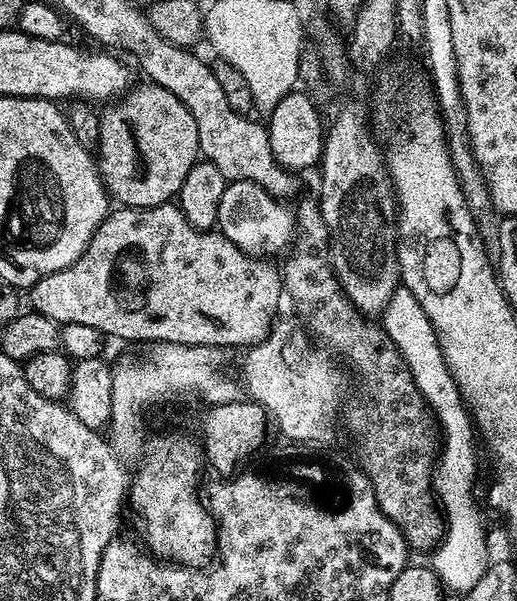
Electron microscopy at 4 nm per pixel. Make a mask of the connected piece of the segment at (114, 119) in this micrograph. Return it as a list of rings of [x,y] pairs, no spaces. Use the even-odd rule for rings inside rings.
[[[154,83],[136,84],[134,88],[123,94],[122,98],[116,100],[110,106],[111,109],[105,112],[99,118],[99,143],[97,146],[97,164],[99,167],[99,175],[103,178],[103,185],[112,198],[115,197],[120,206],[128,209],[152,209],[158,205],[168,204],[172,199],[178,198],[181,191],[182,183],[188,175],[190,169],[200,160],[199,140],[197,139],[197,123],[193,123],[193,115],[189,111],[189,107],[185,107],[185,103],[181,103],[181,99],[177,99],[177,95],[173,95],[173,91],[165,91],[165,87]]]

